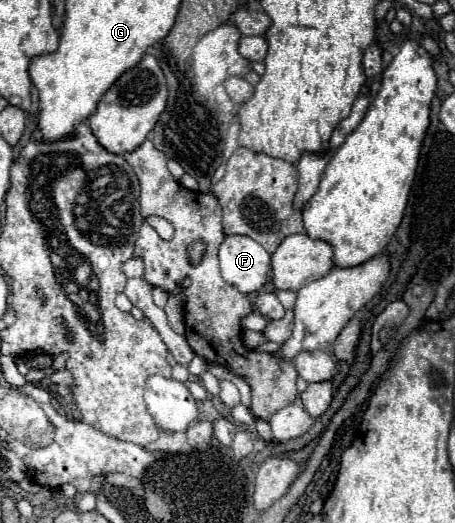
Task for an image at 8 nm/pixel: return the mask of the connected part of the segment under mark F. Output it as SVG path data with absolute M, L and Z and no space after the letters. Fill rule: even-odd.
M226 235L218 249L218 259L224 281L240 293L254 293L266 283L270 255L246 235Z

